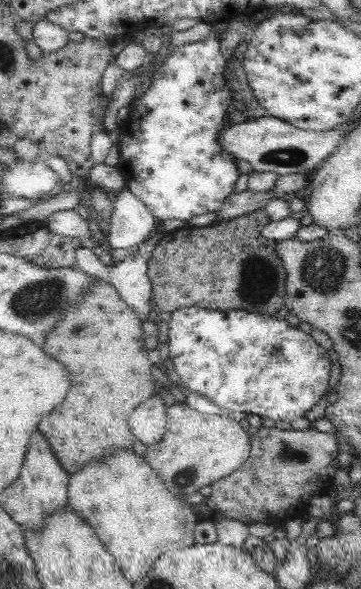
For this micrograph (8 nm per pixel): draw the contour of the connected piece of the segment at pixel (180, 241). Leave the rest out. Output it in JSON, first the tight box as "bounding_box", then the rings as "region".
{"bounding_box":[147,209,286,314],"region":[[[260,209],[237,218],[203,228],[186,224],[163,235],[149,258],[147,275],[152,285],[152,298],[166,312],[195,306],[213,311],[250,310],[252,314],[276,314],[282,308],[286,271],[276,255],[276,241],[262,237],[260,232],[269,224]]]}

